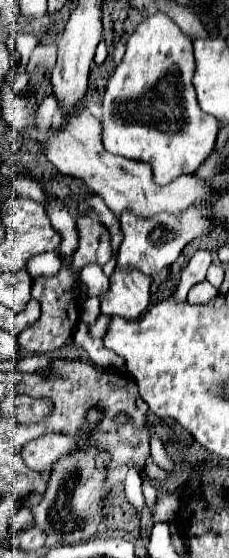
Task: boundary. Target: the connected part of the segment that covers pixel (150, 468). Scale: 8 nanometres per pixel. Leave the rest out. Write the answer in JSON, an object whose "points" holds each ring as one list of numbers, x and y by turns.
{"points":[[149,456,146,460,145,470,147,475,152,479,165,480,169,476,168,472,161,469,153,462,151,456]]}

